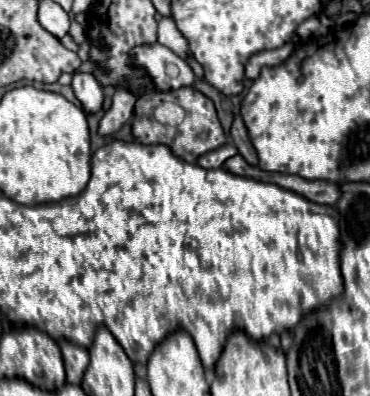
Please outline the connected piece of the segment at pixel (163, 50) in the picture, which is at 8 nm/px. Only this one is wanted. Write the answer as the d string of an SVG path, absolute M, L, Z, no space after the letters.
M160 43L136 47L132 51L132 63L144 67L160 91L180 89L194 83L192 67Z

